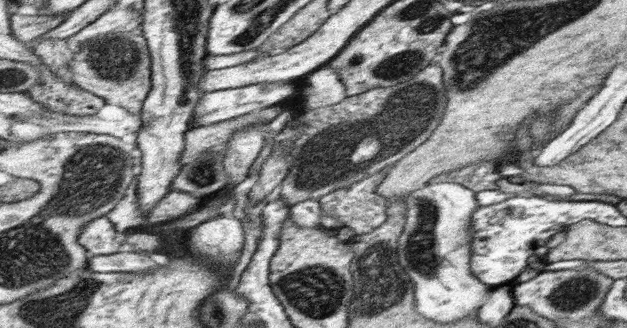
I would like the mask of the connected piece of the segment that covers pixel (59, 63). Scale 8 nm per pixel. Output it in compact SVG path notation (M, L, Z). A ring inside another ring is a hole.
M65 38L39 40L34 47L34 51L59 77L62 77L69 83L75 84L73 81L73 72L68 67L75 51L68 40Z

